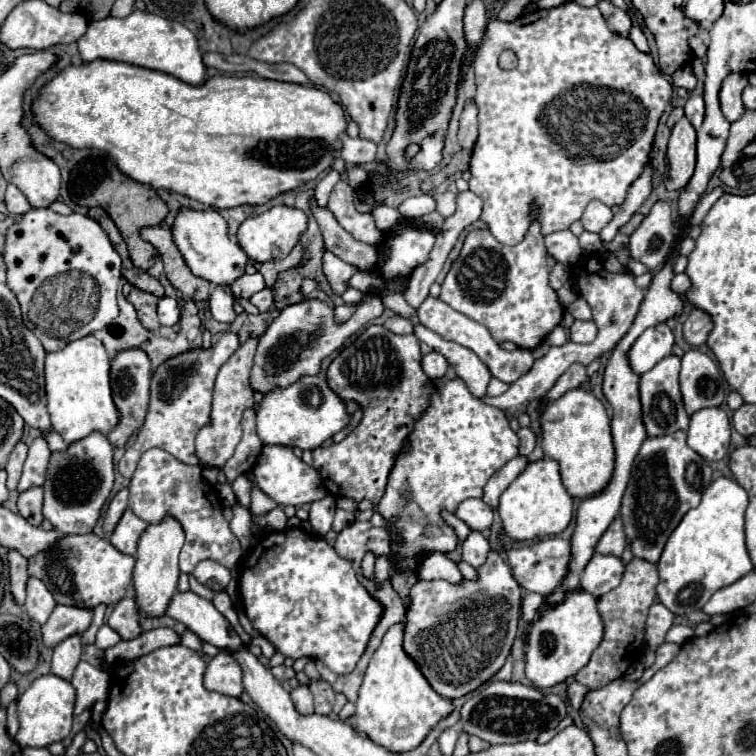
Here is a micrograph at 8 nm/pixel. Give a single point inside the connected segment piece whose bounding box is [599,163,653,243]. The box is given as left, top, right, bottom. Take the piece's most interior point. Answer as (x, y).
(641, 189)

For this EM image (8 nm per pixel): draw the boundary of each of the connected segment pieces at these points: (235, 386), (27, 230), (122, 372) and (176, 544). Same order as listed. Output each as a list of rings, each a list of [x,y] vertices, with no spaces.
[[[249,335],[249,339],[233,353],[233,357],[223,363],[215,381],[213,393],[213,411],[211,411],[211,425],[203,427],[197,433],[195,447],[203,467],[223,467],[227,459],[233,455],[237,443],[241,441],[241,415],[245,409],[253,407],[253,391],[249,387],[249,371],[253,363],[253,355],[257,349],[257,335]]]
[[[31,209],[21,221],[7,229],[3,257],[7,265],[7,285],[17,295],[23,323],[43,343],[45,351],[59,351],[71,341],[107,327],[119,315],[117,294],[121,283],[121,257],[107,239],[107,233],[91,217],[81,213],[59,215],[51,209]]]
[[[121,351],[111,363],[111,389],[113,401],[119,409],[121,421],[119,425],[107,435],[109,443],[115,447],[125,447],[129,437],[143,425],[149,405],[149,383],[151,383],[151,363],[145,351]]]
[[[163,517],[155,525],[147,525],[143,535],[139,537],[137,545],[137,563],[133,569],[133,591],[135,591],[135,601],[141,613],[145,615],[163,615],[171,595],[177,591],[177,579],[179,579],[179,553],[185,543],[185,533],[183,527],[177,519],[173,517]]]

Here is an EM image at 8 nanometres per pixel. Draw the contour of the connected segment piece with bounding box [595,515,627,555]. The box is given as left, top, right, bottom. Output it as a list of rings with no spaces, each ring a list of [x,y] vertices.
[[[617,515],[613,519],[613,523],[609,525],[609,529],[599,539],[595,551],[599,551],[599,553],[611,553],[611,555],[621,555],[623,549],[625,549],[625,545],[627,545],[627,535],[623,531],[621,515]]]

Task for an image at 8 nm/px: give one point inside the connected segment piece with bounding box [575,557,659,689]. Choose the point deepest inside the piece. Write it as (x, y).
(623, 610)

